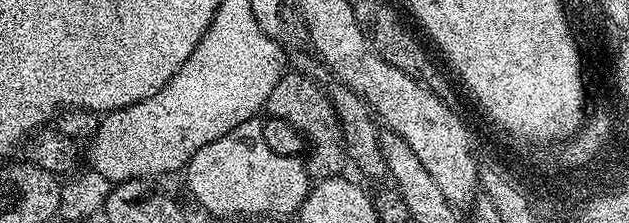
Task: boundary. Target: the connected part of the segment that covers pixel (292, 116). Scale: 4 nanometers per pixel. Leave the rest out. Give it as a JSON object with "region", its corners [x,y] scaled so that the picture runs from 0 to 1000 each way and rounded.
{"region":[[[474,318],[452,323],[450,350],[434,390],[434,426],[428,426],[421,475],[444,543],[464,561],[475,596],[488,610],[494,646],[494,691],[485,704],[490,794],[501,812],[514,812],[518,794],[536,794],[553,753],[552,646],[545,619],[542,552],[536,534],[536,498],[529,498],[529,462],[521,444],[515,386],[506,359]]]}

